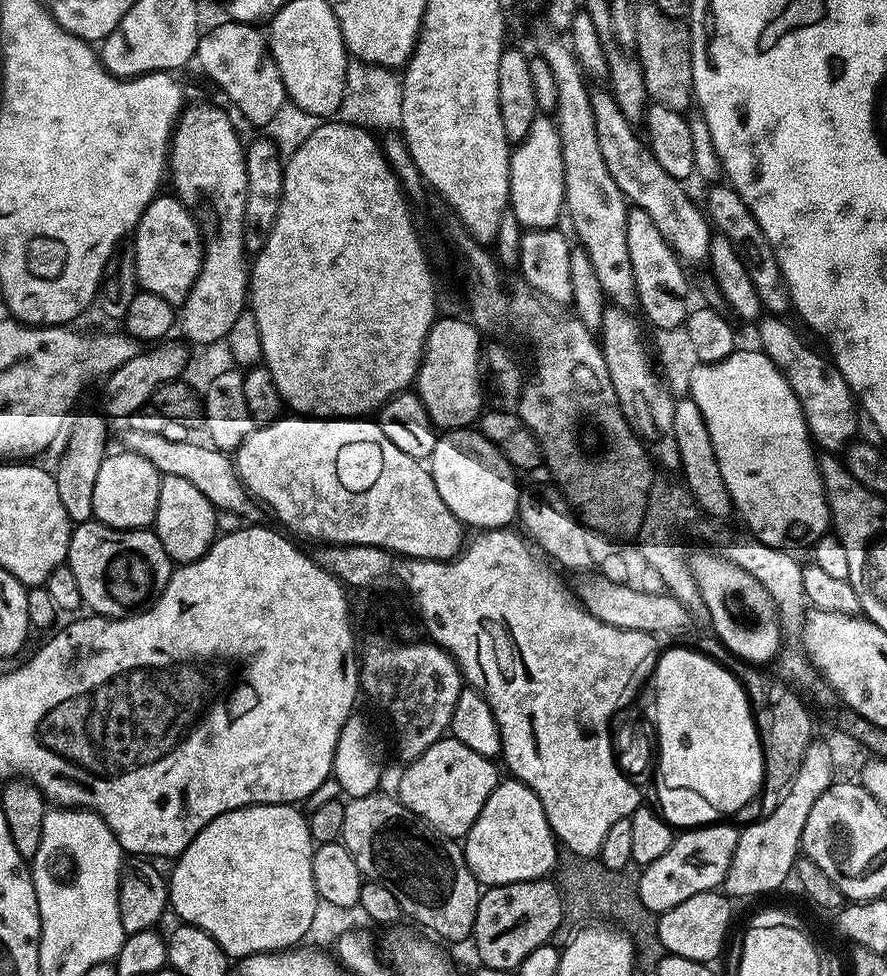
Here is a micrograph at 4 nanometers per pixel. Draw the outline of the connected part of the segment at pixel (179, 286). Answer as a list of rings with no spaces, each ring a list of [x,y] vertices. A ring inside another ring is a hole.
[[[157,194],[146,206],[142,218],[136,224],[134,241],[131,245],[132,253],[136,255],[136,282],[143,291],[158,294],[158,298],[166,298],[174,306],[183,305],[190,294],[194,282],[200,273],[202,258],[204,257],[204,241],[200,238],[200,225],[196,217],[189,212],[188,207],[175,194]]]

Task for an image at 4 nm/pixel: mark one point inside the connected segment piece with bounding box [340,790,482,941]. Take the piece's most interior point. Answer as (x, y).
(428, 874)

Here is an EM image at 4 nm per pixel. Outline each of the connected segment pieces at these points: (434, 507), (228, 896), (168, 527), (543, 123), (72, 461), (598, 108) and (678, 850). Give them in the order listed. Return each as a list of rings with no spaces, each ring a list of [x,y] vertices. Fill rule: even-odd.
[[[288,414],[276,420],[272,424],[253,427],[252,432],[236,447],[234,453],[236,473],[240,481],[244,483],[244,489],[248,495],[255,498],[261,505],[265,504],[286,527],[289,533],[297,532],[308,540],[320,540],[324,546],[339,546],[342,544],[361,544],[362,546],[374,546],[385,548],[401,558],[413,560],[450,560],[460,553],[466,543],[466,525],[461,522],[442,502],[442,494],[438,494],[438,486],[434,486],[434,478],[431,471],[421,461],[410,458],[410,454],[402,454],[386,434],[382,434],[379,423],[372,418],[305,418],[299,414]]]
[[[251,803],[246,808],[230,810],[215,818],[203,828],[203,830],[192,839],[190,844],[182,849],[179,856],[175,857],[172,868],[172,876],[167,877],[168,899],[171,911],[176,911],[179,918],[185,924],[193,924],[195,928],[206,930],[218,946],[222,946],[224,953],[230,958],[243,958],[253,956],[259,952],[283,952],[293,946],[299,945],[300,940],[312,928],[312,923],[316,920],[316,904],[318,897],[314,886],[314,870],[312,869],[312,853],[314,851],[314,841],[308,829],[308,816],[299,812],[299,807],[290,804],[254,804]]]
[[[164,476],[158,490],[158,510],[154,521],[154,531],[166,554],[177,565],[189,564],[202,554],[217,539],[216,507],[195,488],[194,482],[186,482],[186,478]]]
[[[548,114],[536,117],[529,133],[523,141],[511,149],[508,162],[508,203],[514,218],[518,218],[521,229],[555,228],[562,220],[564,207],[564,163],[562,162],[562,142],[558,138],[555,119]]]
[[[96,410],[78,416],[71,421],[70,431],[67,433],[68,445],[65,446],[56,468],[54,467],[54,475],[58,482],[58,498],[62,498],[62,506],[66,506],[66,514],[72,519],[73,525],[84,524],[87,520],[93,519],[94,481],[98,478],[98,470],[106,455],[104,447],[108,444],[109,424],[109,421]]]
[[[598,90],[592,92],[594,106],[594,126],[598,129],[598,147],[602,149],[602,159],[606,162],[606,170],[610,170],[610,178],[618,186],[618,190],[629,205],[646,210],[650,218],[654,218],[654,226],[662,230],[662,238],[675,250],[685,265],[703,265],[712,248],[713,229],[710,221],[695,199],[682,187],[681,181],[670,178],[662,166],[649,152],[647,143],[638,135],[631,121],[618,110],[611,91]]]
[[[717,822],[681,831],[673,839],[670,850],[666,850],[658,862],[647,865],[641,871],[644,873],[638,876],[636,889],[642,906],[653,914],[659,914],[678,906],[678,902],[686,902],[686,898],[694,898],[694,894],[719,889],[730,870],[740,837],[740,828],[731,828],[728,824],[731,823]]]

